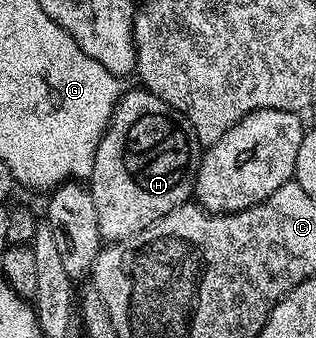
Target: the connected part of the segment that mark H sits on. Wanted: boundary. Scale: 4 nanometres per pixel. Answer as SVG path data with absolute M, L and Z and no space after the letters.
M146 88L139 90L128 89L119 97L119 104L115 107L115 112L111 116L111 122L107 125L107 130L103 134L103 139L97 144L97 156L93 160L91 177L89 179L89 189L93 196L93 208L97 210L97 228L99 237L104 243L122 242L125 238L132 238L134 234L140 234L145 228L149 228L158 218L164 218L173 208L182 206L184 202L192 197L195 184L195 167L197 165L197 151L201 143L195 136L195 130L189 124L189 120L181 112L177 112L165 100L161 100L156 94L152 94Z

